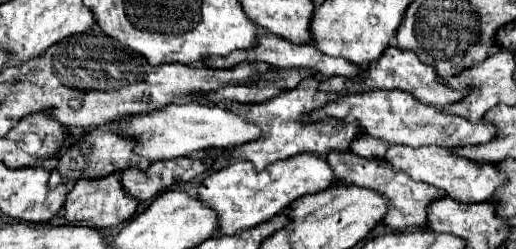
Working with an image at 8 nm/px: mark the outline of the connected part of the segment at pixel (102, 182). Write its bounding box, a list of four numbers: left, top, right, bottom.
[65,174,137,228]

